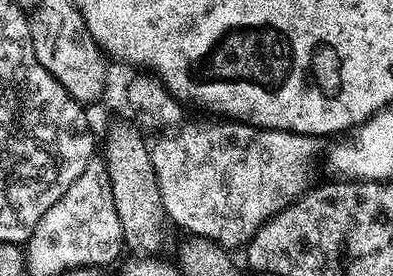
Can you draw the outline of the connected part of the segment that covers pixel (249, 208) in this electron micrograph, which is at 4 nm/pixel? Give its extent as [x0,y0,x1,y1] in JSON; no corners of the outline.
[150,119,320,250]

